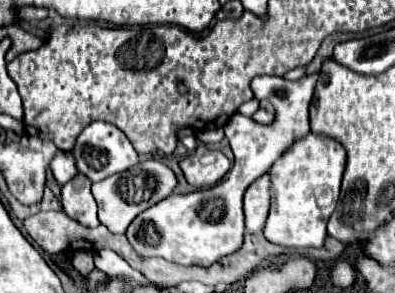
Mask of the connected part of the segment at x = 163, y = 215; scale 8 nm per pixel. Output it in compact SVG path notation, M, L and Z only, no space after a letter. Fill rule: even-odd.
M319 70L299 80L287 80L283 76L253 78L253 92L267 96L275 108L275 120L271 124L259 124L247 116L233 114L233 118L229 118L225 124L225 138L235 154L235 166L229 170L229 178L213 188L195 190L191 194L171 194L169 198L157 202L157 206L145 210L145 214L139 214L125 232L133 250L137 250L137 254L143 258L159 256L169 262L197 266L209 266L219 258L239 250L245 234L241 208L243 192L255 178L265 174L295 140L301 140L305 134L309 134L309 102L317 78Z

